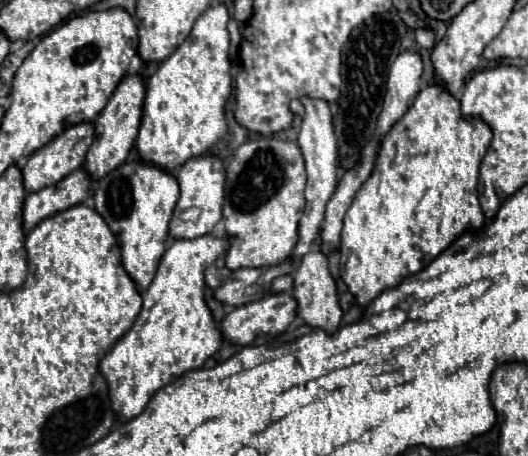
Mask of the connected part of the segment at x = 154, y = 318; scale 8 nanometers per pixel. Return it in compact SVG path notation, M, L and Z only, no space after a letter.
M214 235L174 239L168 245L152 285L142 293L144 305L138 319L100 361L100 373L108 381L112 409L122 421L140 415L160 387L170 385L186 371L200 369L220 349L224 339L204 301L204 271L228 247L228 237Z

